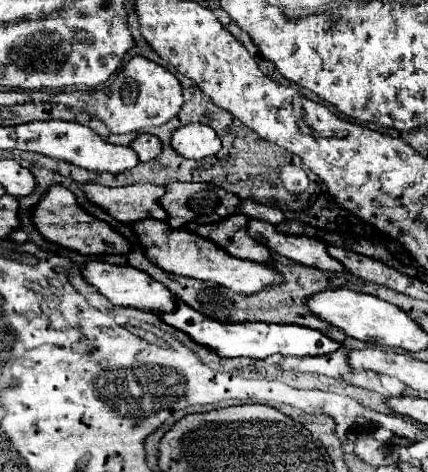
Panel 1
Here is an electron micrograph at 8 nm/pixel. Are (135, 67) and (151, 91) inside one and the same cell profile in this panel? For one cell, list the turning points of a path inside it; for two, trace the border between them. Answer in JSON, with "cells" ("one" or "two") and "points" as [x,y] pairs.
{"cells":"one","points":[[145,77]]}

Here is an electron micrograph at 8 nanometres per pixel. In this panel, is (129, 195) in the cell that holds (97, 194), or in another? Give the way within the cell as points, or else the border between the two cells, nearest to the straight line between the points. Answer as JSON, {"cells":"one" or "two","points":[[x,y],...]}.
{"cells":"one","points":[[113,196]]}

